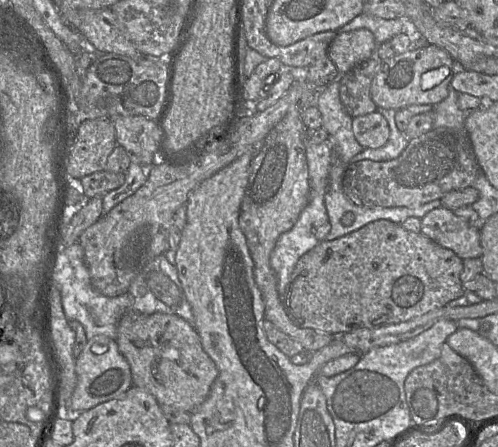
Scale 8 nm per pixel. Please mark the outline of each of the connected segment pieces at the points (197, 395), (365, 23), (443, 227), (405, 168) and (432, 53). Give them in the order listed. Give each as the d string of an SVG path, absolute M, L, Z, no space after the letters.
M128 311L119 320L116 342L129 363L132 385L152 394L161 406L193 412L205 401L218 375L194 326L174 314Z
M361 13L339 28L337 34L362 28L368 29L373 33L378 45L390 40L399 33L406 32L406 27L403 25L402 18L382 19L366 13Z
M442 206L421 219L420 233L441 247L452 250L462 260L482 255L480 228L469 225Z
M440 127L409 140L396 159L365 159L347 165L342 190L358 206L417 208L450 191L472 186L480 172L467 132Z
M428 44L381 61L372 80L370 96L377 108L400 110L409 105L435 106L444 100L450 89L452 76L459 67L444 49Z

